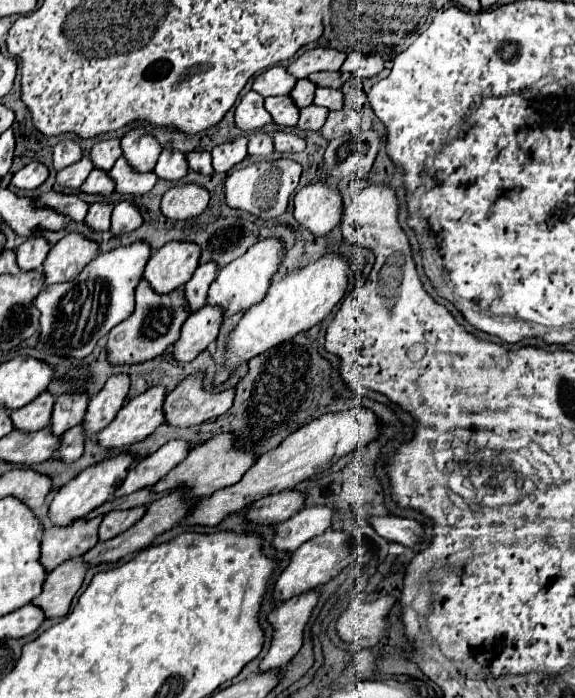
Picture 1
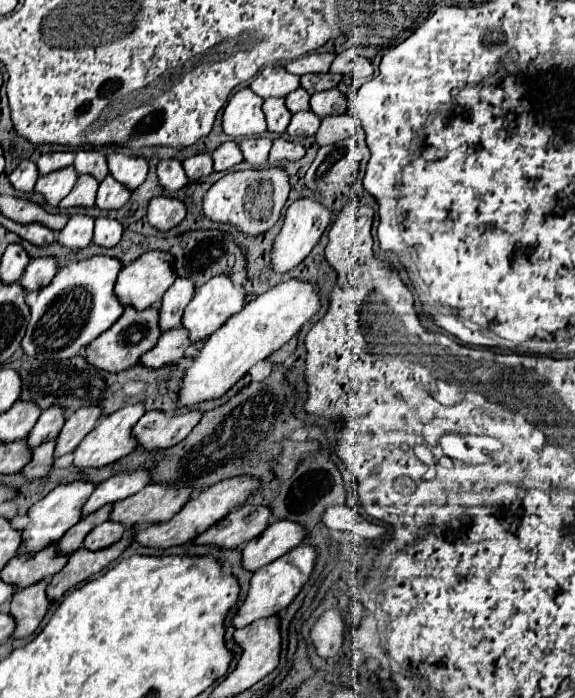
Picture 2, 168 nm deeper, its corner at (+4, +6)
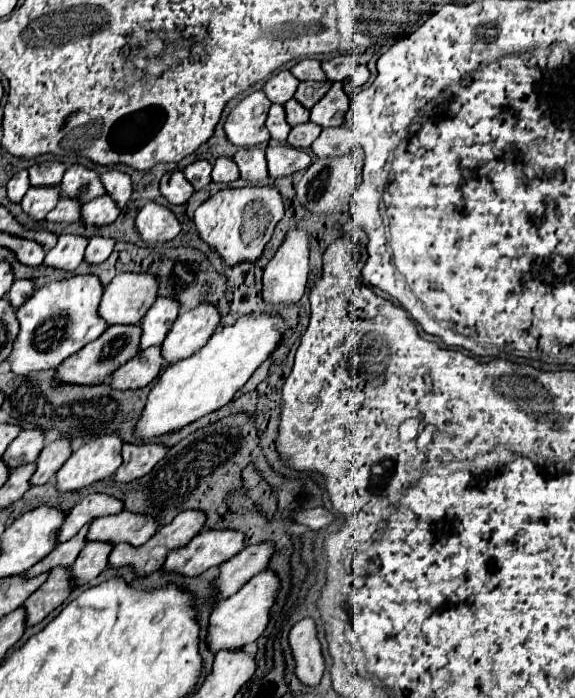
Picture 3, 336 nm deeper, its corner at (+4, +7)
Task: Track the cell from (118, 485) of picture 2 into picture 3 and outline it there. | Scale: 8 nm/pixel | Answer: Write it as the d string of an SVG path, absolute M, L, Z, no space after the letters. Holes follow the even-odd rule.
M104 492L88 494L68 512L68 516L60 528L58 542L70 540L90 520L100 518L100 516L108 516L108 514L118 514L122 510L124 510L124 504L120 504L120 500L116 500L110 494L104 494Z

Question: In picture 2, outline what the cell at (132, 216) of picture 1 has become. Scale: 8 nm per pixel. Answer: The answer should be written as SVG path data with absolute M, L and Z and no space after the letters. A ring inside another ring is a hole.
M100 217L94 223L94 243L100 247L114 247L122 237L122 225L116 219Z

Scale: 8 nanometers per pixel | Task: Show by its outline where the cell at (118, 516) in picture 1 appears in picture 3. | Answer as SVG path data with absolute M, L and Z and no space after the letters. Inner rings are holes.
M92 540L92 544L86 544L82 552L78 554L76 562L72 564L72 576L76 576L76 584L82 586L90 580L94 580L108 564L108 556L112 552L112 544L104 544L100 540Z

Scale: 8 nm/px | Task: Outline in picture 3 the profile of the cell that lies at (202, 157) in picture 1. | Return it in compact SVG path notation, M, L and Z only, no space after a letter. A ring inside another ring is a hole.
M196 160L192 164L188 164L184 168L184 176L186 180L196 188L202 190L208 182L210 182L210 172L212 172L212 164L208 160Z

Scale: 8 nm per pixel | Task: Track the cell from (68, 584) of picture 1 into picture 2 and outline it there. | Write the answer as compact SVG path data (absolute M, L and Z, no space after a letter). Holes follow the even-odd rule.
M40 581L40 585L30 585L28 589L20 589L20 593L14 593L10 603L10 615L16 623L12 639L24 639L32 635L44 619L48 607L50 601L46 597L46 581Z

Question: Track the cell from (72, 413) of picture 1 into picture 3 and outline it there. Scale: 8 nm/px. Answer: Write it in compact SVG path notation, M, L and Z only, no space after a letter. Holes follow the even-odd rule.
M40 428L36 430L22 430L18 434L18 438L8 446L8 450L4 452L4 462L10 468L28 464L28 462L36 462L40 450L44 448L44 438L46 432L40 432Z

